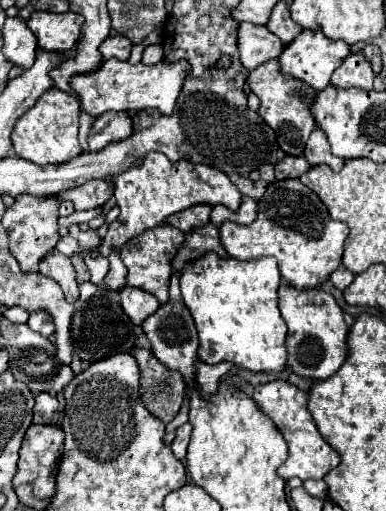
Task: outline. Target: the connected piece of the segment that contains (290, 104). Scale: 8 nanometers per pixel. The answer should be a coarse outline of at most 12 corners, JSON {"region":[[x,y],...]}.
{"region":[[275,59],[249,71],[259,115],[279,147],[301,155],[315,129],[315,89],[279,75]]}

